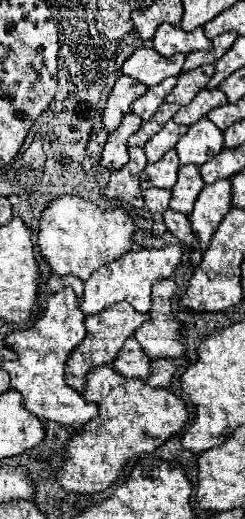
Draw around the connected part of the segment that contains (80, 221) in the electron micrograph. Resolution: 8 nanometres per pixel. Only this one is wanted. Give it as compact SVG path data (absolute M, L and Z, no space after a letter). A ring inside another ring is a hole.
M79 195L51 199L39 219L39 251L57 275L75 275L87 281L95 269L125 255L133 245L133 219L105 195L105 201L87 201Z

